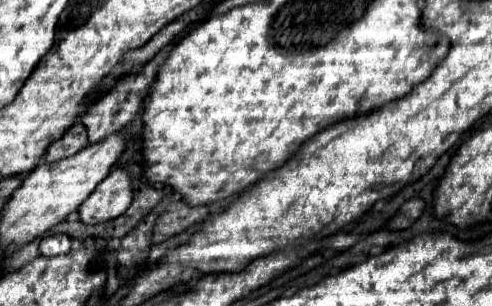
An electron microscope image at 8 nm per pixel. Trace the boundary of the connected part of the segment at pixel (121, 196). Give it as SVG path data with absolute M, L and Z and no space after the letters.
M115 168L79 206L79 220L85 224L99 224L117 218L133 202L131 174L123 168Z

